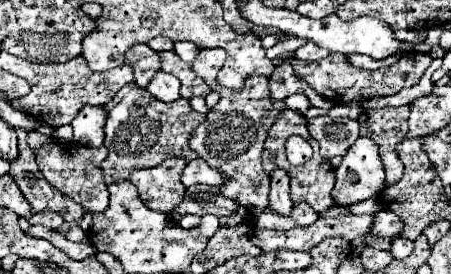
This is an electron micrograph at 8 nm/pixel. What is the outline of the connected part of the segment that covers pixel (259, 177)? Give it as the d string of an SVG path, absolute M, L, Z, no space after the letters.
M199 50L195 62L191 64L193 70L209 84L211 90L217 90L221 100L215 108L209 110L205 122L197 126L193 132L193 138L189 144L193 150L211 166L215 166L219 172L223 172L229 182L221 186L221 192L243 204L251 214L261 214L269 204L267 204L267 194L269 194L269 176L265 174L261 166L261 150L263 142L267 138L267 130L275 122L277 114L285 110L285 102L273 102L269 98L269 88L267 88L267 78L259 74L251 74L245 80L245 88L241 90L225 90L223 86L217 84L217 72L223 66L225 52L223 50Z

